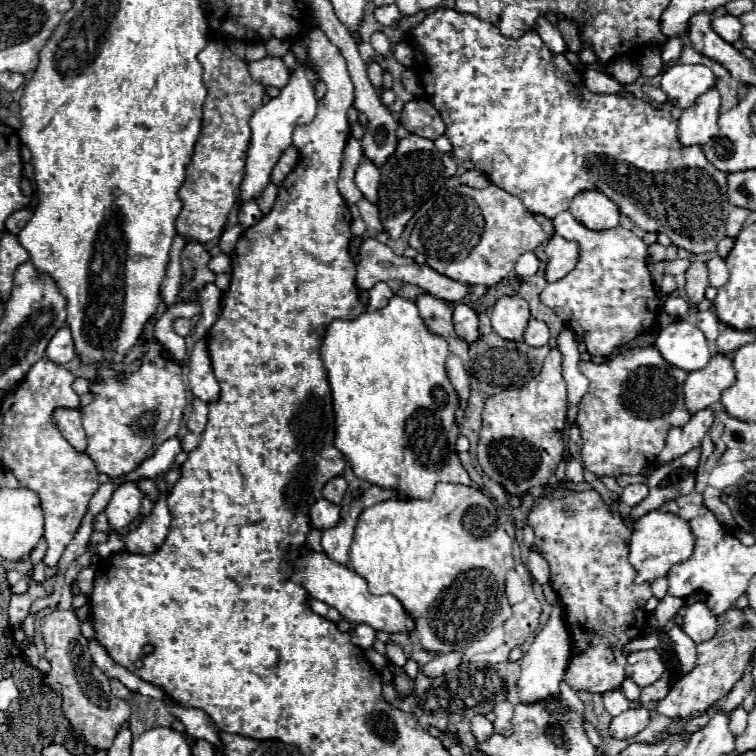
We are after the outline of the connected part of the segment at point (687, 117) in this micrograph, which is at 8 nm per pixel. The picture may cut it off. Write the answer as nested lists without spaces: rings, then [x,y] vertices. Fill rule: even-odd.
[[[716,88],[702,94],[678,120],[678,142],[682,146],[704,146],[718,134],[720,94]]]

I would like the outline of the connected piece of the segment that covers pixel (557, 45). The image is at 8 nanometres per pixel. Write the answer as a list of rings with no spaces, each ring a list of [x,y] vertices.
[[[546,18],[538,20],[538,34],[540,34],[540,38],[544,40],[544,44],[548,46],[548,50],[552,54],[564,54],[566,52],[566,44],[564,44],[558,28],[552,26]]]

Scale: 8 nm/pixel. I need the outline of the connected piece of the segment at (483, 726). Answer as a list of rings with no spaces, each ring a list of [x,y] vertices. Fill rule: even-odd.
[[[476,714],[476,716],[472,718],[472,734],[476,736],[476,740],[478,740],[478,742],[486,740],[486,738],[488,738],[492,732],[494,732],[492,722],[490,722],[486,716]]]

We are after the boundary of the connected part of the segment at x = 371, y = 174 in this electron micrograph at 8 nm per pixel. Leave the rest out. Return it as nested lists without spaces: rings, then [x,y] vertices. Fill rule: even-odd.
[[[362,156],[362,162],[360,162],[358,170],[356,170],[356,178],[354,180],[356,180],[356,186],[360,188],[360,192],[366,196],[366,200],[376,204],[376,200],[378,200],[380,170],[378,170],[378,166],[370,158]]]

